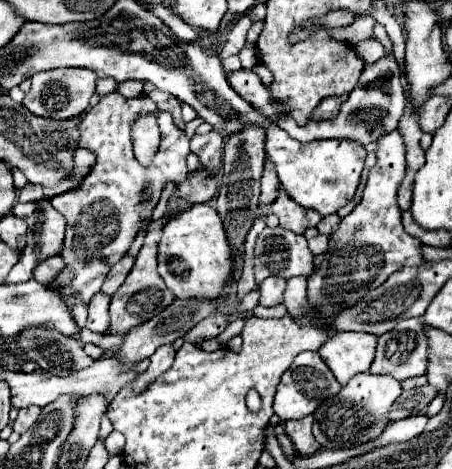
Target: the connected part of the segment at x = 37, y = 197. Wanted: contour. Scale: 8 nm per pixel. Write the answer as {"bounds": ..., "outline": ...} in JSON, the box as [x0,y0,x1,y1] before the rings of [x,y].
{"bounds":[19,183,43,203],"outline":[[[27,183],[21,191],[19,191],[19,201],[21,203],[29,203],[29,201],[41,201],[43,199],[43,187],[41,185],[33,185]]]}

